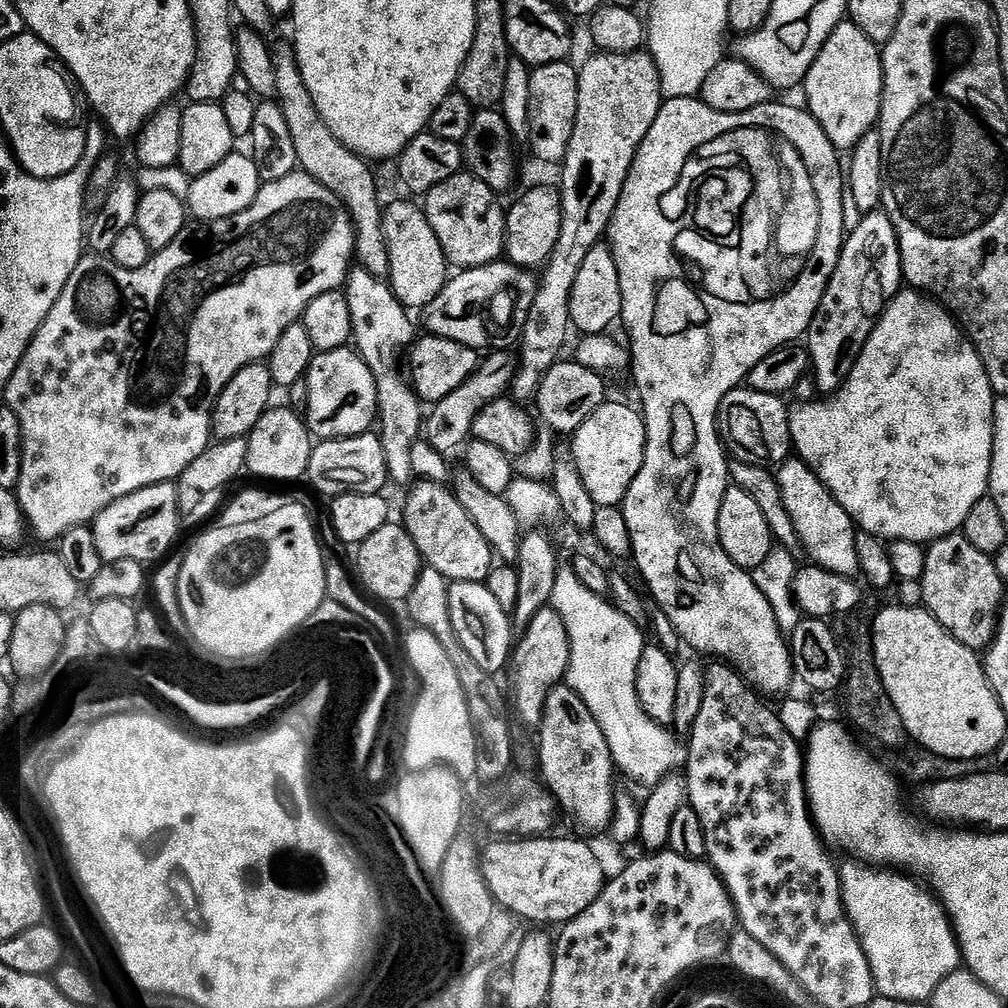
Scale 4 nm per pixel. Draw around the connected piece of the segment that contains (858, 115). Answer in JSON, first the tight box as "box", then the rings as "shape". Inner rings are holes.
{"box":[803,22,884,150],"shape":[[[841,22],[826,38],[826,42],[820,47],[820,53],[816,56],[816,61],[804,75],[803,92],[808,99],[807,111],[816,119],[828,142],[837,150],[855,148],[865,133],[877,127],[880,119],[880,103],[884,97],[884,61],[881,49],[870,38],[866,38],[866,34],[862,34],[862,30],[858,30],[856,24]]]}

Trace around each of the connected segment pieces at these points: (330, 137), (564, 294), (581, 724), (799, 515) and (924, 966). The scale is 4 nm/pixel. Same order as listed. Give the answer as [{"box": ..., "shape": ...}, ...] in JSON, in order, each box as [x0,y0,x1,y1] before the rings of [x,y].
[{"box":[275,47,389,279],"shape":[[[291,47],[284,48],[275,53],[275,58],[278,74],[275,102],[280,105],[282,117],[290,129],[298,166],[338,197],[353,225],[353,253],[357,263],[368,273],[385,279],[389,274],[389,252],[384,236],[382,204],[378,202],[378,188],[369,168],[371,165],[343,146],[322,121],[318,106],[314,106],[314,98],[310,98],[310,90],[306,90],[306,82],[302,82],[295,51]]]},{"box":[510,50,662,402],"shape":[[[641,50],[639,52],[627,52],[626,54],[618,54],[617,52],[600,52],[595,54],[584,65],[579,65],[578,68],[578,118],[574,122],[574,134],[570,138],[570,146],[566,150],[566,158],[562,161],[562,169],[564,168],[564,177],[558,183],[558,191],[560,193],[560,201],[562,202],[562,210],[564,211],[564,221],[562,222],[562,230],[558,234],[558,242],[554,246],[554,250],[550,254],[547,264],[542,269],[542,275],[539,277],[534,300],[528,311],[528,317],[524,323],[524,331],[521,332],[518,341],[518,363],[516,372],[512,375],[512,382],[510,385],[511,399],[516,402],[524,402],[522,400],[531,401],[535,397],[537,390],[540,389],[542,378],[546,378],[548,371],[554,367],[561,359],[560,351],[564,348],[564,343],[568,340],[568,332],[570,333],[570,325],[572,319],[570,318],[570,294],[574,290],[574,278],[578,278],[578,270],[582,270],[582,261],[586,259],[586,254],[590,254],[590,250],[594,250],[605,239],[608,231],[608,224],[612,220],[614,210],[618,206],[618,198],[622,194],[622,186],[626,182],[626,178],[630,174],[630,166],[636,157],[638,146],[646,138],[646,134],[650,130],[650,126],[654,122],[654,118],[658,118],[658,110],[662,103],[662,93],[660,90],[660,75],[656,69],[656,63],[652,61],[651,55],[647,51]]]},{"box":[539,682,614,832],"shape":[[[561,682],[546,698],[544,720],[541,722],[539,775],[556,793],[559,803],[576,815],[576,820],[592,832],[600,832],[612,823],[612,772],[614,765],[610,746],[602,734],[602,726],[594,722],[594,714],[586,710],[582,698],[567,683]]]},{"box":[775,458,860,577],"shape":[[[789,458],[779,465],[775,478],[782,490],[782,502],[786,502],[794,528],[798,530],[798,536],[808,551],[808,560],[838,575],[855,577],[860,571],[856,549],[858,529],[846,510],[838,506],[828,487],[814,474],[812,467],[799,458]]]},{"box":[838,859,962,1001],"shape":[[[850,859],[838,868],[844,909],[870,962],[877,993],[886,1000],[931,1001],[942,978],[962,964],[960,942],[943,903],[931,891],[919,888],[903,871],[881,870]]]}]

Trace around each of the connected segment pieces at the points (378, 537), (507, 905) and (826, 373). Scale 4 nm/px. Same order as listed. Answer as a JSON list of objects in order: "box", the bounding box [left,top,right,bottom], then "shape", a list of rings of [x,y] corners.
[{"box":[354,522,422,601],"shape":[[[389,522],[386,526],[382,526],[382,530],[374,530],[374,534],[370,534],[370,538],[363,540],[355,552],[356,568],[354,567],[354,572],[363,591],[369,597],[375,598],[377,601],[407,601],[408,595],[414,590],[420,577],[422,557],[414,538],[410,538],[403,523]]]},{"box":[479,838,606,926],"shape":[[[496,838],[479,853],[480,869],[497,905],[532,926],[569,924],[595,902],[606,883],[604,868],[586,841],[552,839]]]},{"box":[806,210,902,398],"shape":[[[877,210],[861,215],[859,219],[860,225],[853,232],[851,229],[847,233],[834,274],[824,288],[824,297],[806,333],[810,368],[814,376],[816,372],[816,388],[820,391],[817,393],[824,398],[835,394],[844,385],[844,380],[856,364],[861,350],[866,346],[876,321],[880,319],[888,301],[902,288],[899,238],[896,237],[896,230],[887,214],[883,210]]]}]

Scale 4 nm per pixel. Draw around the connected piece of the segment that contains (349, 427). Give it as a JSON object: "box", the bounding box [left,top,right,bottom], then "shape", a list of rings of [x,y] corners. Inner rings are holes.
{"box":[306,347,377,440],"shape":[[[351,347],[335,348],[329,352],[322,352],[312,357],[312,365],[308,368],[308,410],[306,423],[308,431],[313,437],[320,440],[341,440],[351,436],[362,436],[369,431],[368,428],[377,423],[376,410],[376,383],[374,374],[366,366],[366,362]]]}

